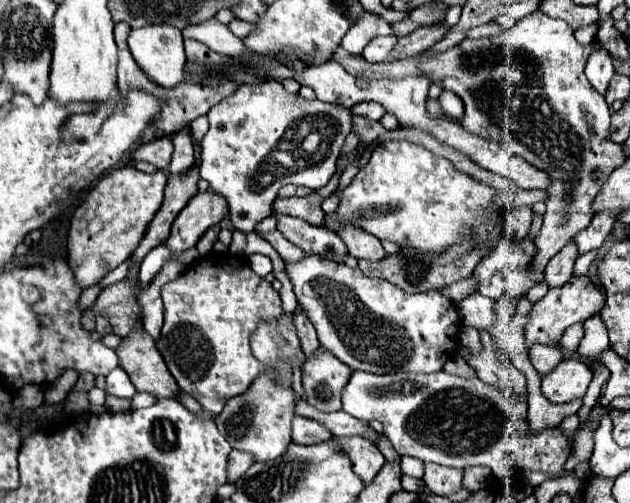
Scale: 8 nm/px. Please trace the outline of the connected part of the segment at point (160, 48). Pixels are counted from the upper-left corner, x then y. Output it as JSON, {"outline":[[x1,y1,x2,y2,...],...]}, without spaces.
{"outline":[[147,25,141,29,133,29,129,33,129,49,133,59,141,69,145,69,145,75,153,79,153,83,161,87,177,87,183,83,183,67,185,67,185,51,183,51,183,39,181,31,171,25]]}

